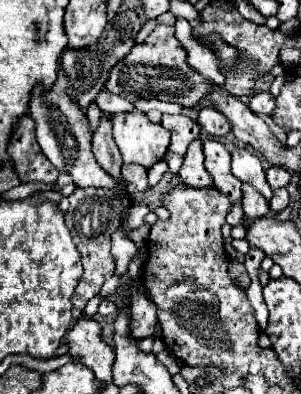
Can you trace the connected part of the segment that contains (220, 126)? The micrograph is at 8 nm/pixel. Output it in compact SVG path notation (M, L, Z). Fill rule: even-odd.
M201 108L197 122L211 136L225 136L231 132L229 120L215 108Z

